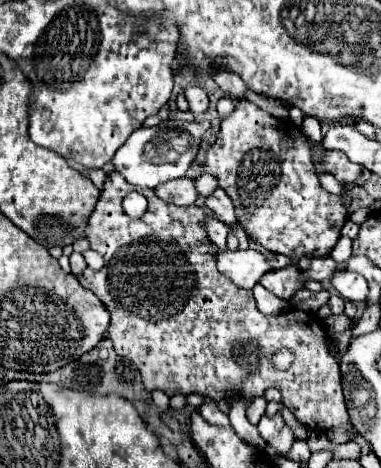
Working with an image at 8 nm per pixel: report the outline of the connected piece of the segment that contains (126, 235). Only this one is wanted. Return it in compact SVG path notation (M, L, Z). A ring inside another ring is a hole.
M112 171L108 173L106 181L104 181L104 191L96 203L96 209L94 213L90 215L90 227L86 227L86 239L90 241L90 249L100 253L104 257L104 267L100 271L84 271L82 275L78 275L78 281L82 283L82 287L90 289L94 295L98 295L98 299L106 305L108 313L110 313L110 327L108 327L108 337L112 339L114 343L114 349L118 351L118 355L124 355L128 357L132 363L136 363L140 375L142 375L142 383L146 387L146 391L164 391L168 397L176 395L176 393L200 393L200 395L206 395L210 397L212 401L230 401L232 397L242 397L242 399L254 399L254 397L260 397L264 395L264 391L268 387L276 387L280 393L282 393L282 403L296 415L296 419L300 423L304 423L306 427L314 427L314 429L322 429L322 431L328 431L328 429L344 429L344 431L352 431L352 421L348 417L348 411L346 411L346 403L344 403L344 395L342 395L342 387L340 387L340 371L338 371L338 361L334 359L334 355L328 351L328 341L326 341L326 329L322 327L322 321L314 315L314 313L306 313L306 311L300 311L300 309L288 309L288 311L282 311L278 315L264 315L256 309L256 301L252 297L252 291L246 291L246 289L238 289L234 287L234 283L230 283L218 269L216 269L216 245L210 241L208 233L206 233L206 211L204 207L196 207L196 205L188 205L188 207L176 207L176 205L170 205L166 201L162 201L154 189L142 189L142 187L134 187L130 185L118 171ZM130 191L138 191L142 193L146 199L148 199L148 211L140 217L140 219L130 219L128 215L124 215L122 211L122 205L120 201L124 199L126 193ZM280 349L290 349L292 355L294 355L294 361L290 365L290 369L286 371L280 371L272 365L272 357L280 351Z

